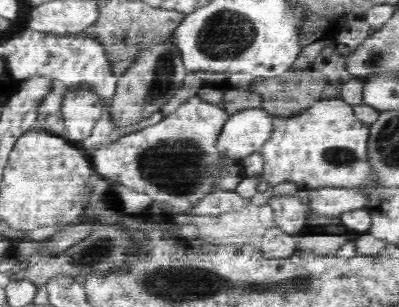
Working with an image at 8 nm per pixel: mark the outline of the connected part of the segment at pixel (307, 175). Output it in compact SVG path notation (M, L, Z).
M341 94L316 99L290 116L281 112L266 111L271 121L271 133L258 153L263 160L261 175L268 182L269 189L280 183L296 183L300 189L314 191L326 187L355 187L367 179L367 139L369 127L354 116L353 107Z

